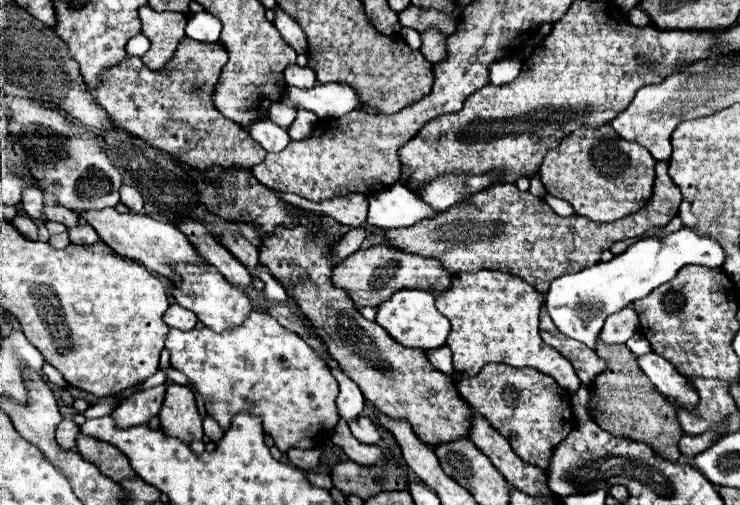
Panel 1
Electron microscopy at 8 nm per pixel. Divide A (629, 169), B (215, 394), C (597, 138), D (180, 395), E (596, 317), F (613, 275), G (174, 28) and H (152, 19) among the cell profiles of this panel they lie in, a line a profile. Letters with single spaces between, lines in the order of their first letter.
A C
B
D
E F
G H

